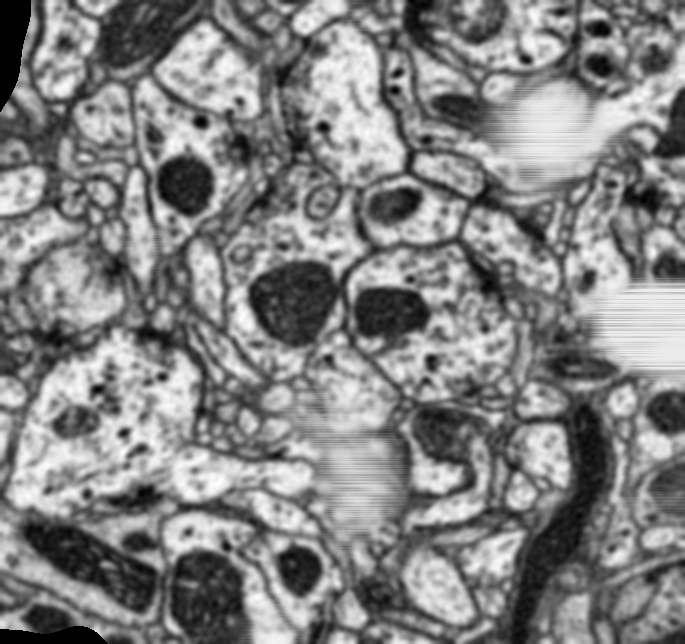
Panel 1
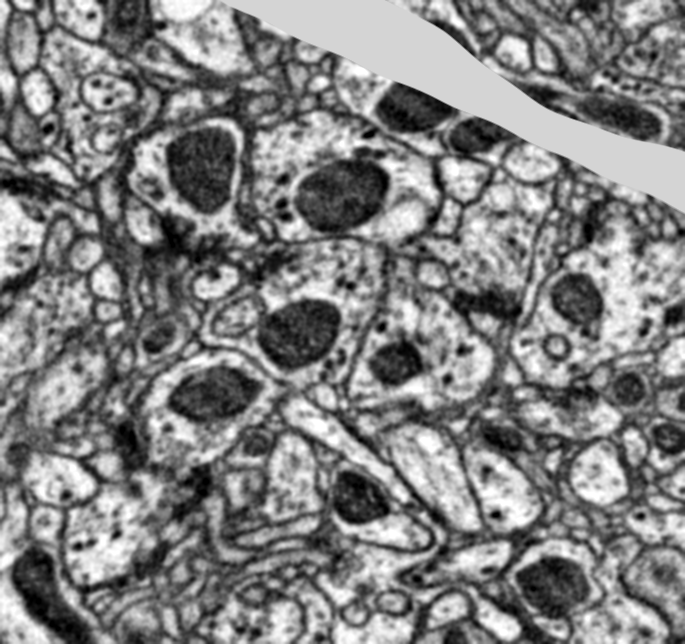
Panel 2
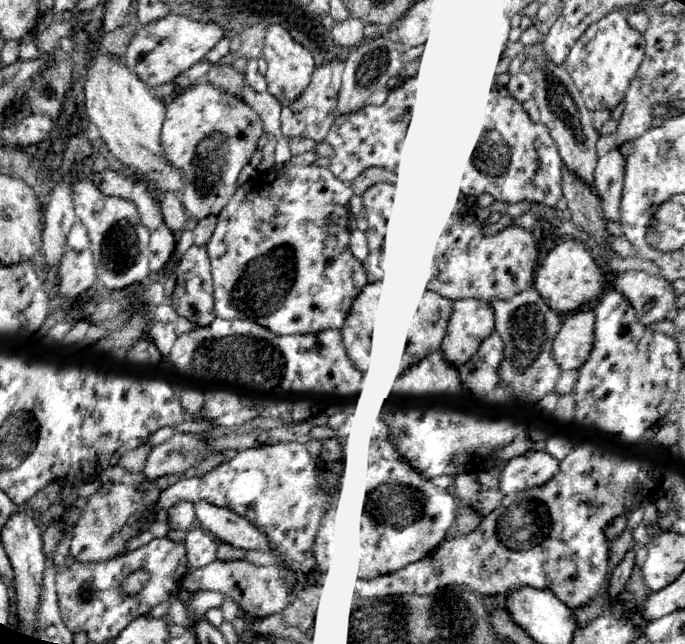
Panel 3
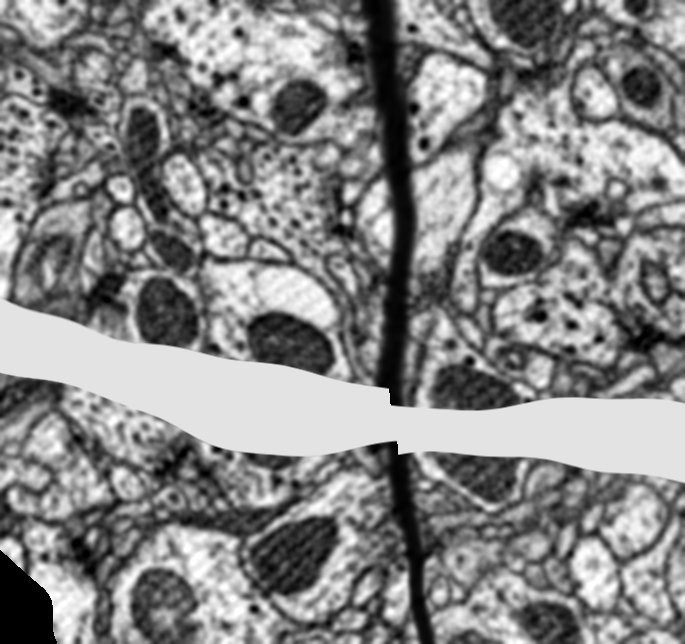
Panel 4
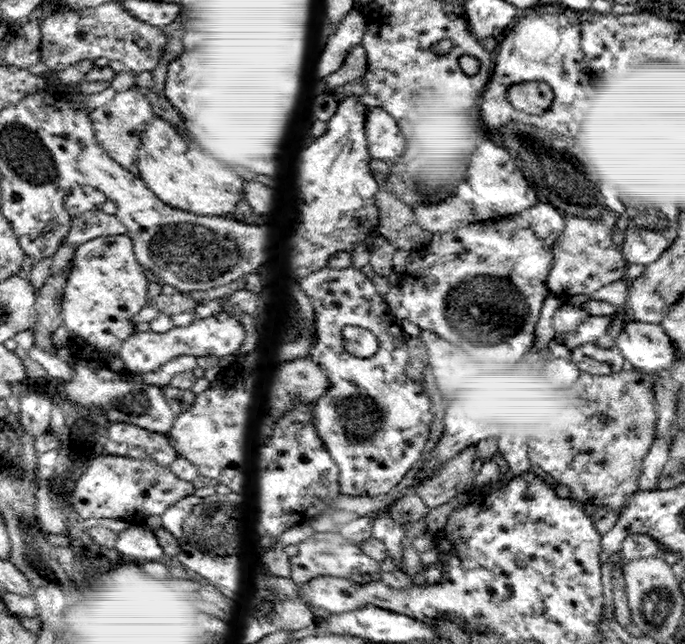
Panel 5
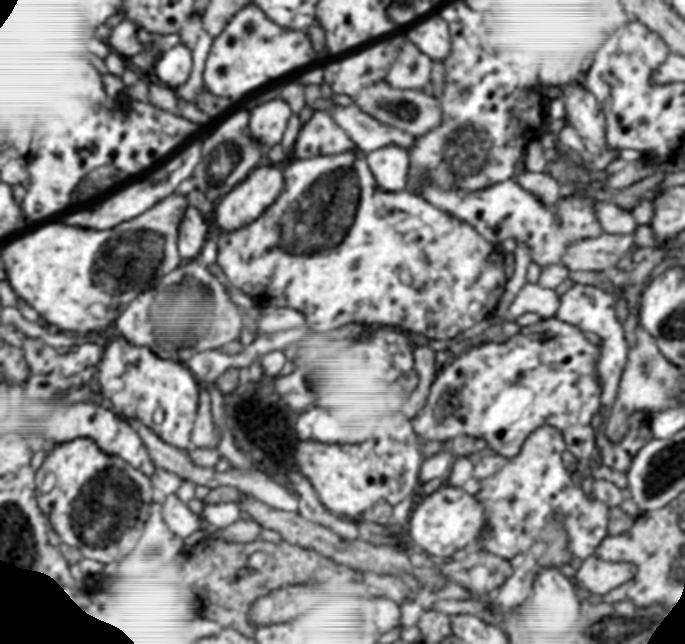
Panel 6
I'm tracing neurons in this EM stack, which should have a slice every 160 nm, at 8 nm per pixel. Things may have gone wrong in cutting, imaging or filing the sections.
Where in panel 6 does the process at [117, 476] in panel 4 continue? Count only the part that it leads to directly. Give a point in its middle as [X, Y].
[253, 48]

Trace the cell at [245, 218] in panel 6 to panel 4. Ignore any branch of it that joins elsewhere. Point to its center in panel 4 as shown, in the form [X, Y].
[225, 240]

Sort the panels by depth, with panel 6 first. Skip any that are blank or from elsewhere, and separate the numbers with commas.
6, 5, 1, 3, 2, 4

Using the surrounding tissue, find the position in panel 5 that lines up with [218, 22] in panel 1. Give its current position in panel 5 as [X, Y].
[472, 152]

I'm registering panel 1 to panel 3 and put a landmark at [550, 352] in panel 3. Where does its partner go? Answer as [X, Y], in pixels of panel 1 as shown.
[494, 93]

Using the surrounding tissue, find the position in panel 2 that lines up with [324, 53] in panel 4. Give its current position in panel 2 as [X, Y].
[608, 350]

